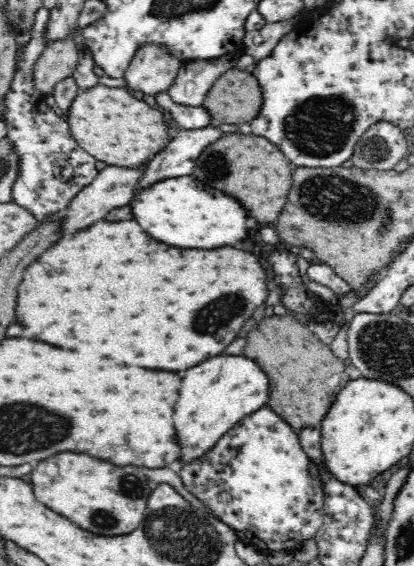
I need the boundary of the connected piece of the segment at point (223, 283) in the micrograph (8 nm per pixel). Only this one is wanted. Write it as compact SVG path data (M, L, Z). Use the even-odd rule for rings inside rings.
M99 221L91 225L85 231L75 233L73 237L63 237L57 241L51 249L47 249L35 263L27 267L27 275L23 277L19 285L19 299L17 299L17 317L21 325L25 327L25 337L39 339L57 347L77 347L81 343L89 343L99 351L103 357L109 357L115 363L127 363L147 369L165 369L165 371L185 371L209 357L221 355L229 343L235 341L239 331L243 329L243 323L253 317L253 311L265 303L269 295L267 289L267 273L259 259L251 253L233 249L233 247L221 247L221 249L179 249L179 247L167 247L165 243L159 243L157 239L151 239L135 221Z

